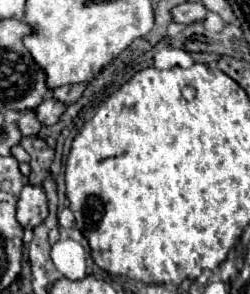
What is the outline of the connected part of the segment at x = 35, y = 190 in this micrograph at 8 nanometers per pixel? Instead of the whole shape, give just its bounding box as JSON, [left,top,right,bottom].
[17,184,49,230]

